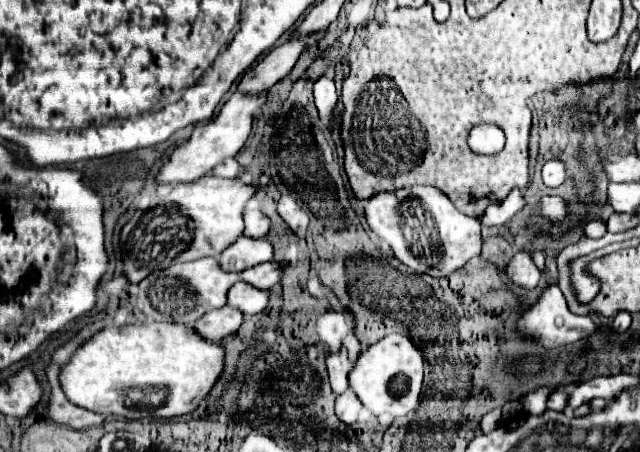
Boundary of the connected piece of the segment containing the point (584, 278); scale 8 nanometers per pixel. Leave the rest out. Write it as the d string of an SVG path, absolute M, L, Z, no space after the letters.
M596 250L586 256L575 259L571 263L571 282L575 292L577 292L577 298L581 302L589 302L591 298L595 298L595 294L601 288L601 282L595 276L590 276L586 270L593 260L600 257L602 256L599 256L599 250Z

